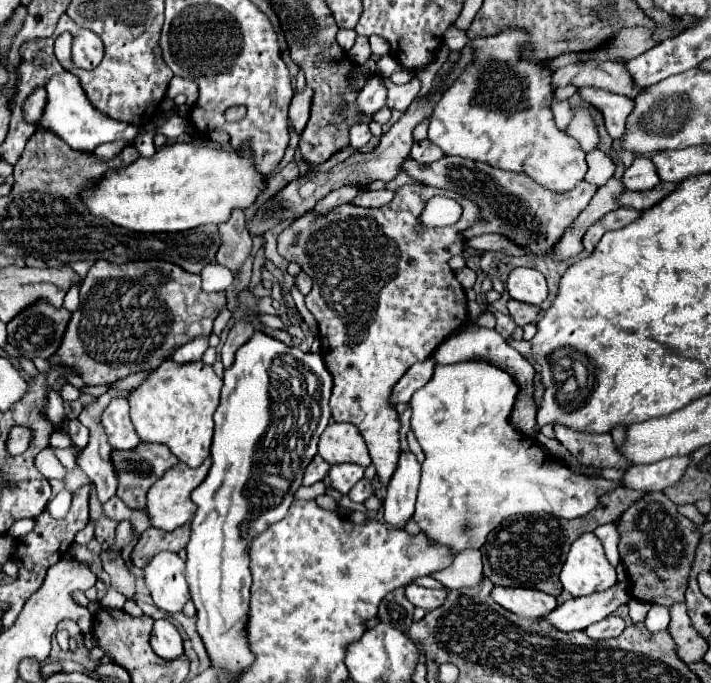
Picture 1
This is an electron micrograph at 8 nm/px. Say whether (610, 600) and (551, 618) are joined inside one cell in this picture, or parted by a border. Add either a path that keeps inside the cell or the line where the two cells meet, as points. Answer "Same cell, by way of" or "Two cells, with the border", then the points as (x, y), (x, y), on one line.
Same cell, by way of (581, 614)

